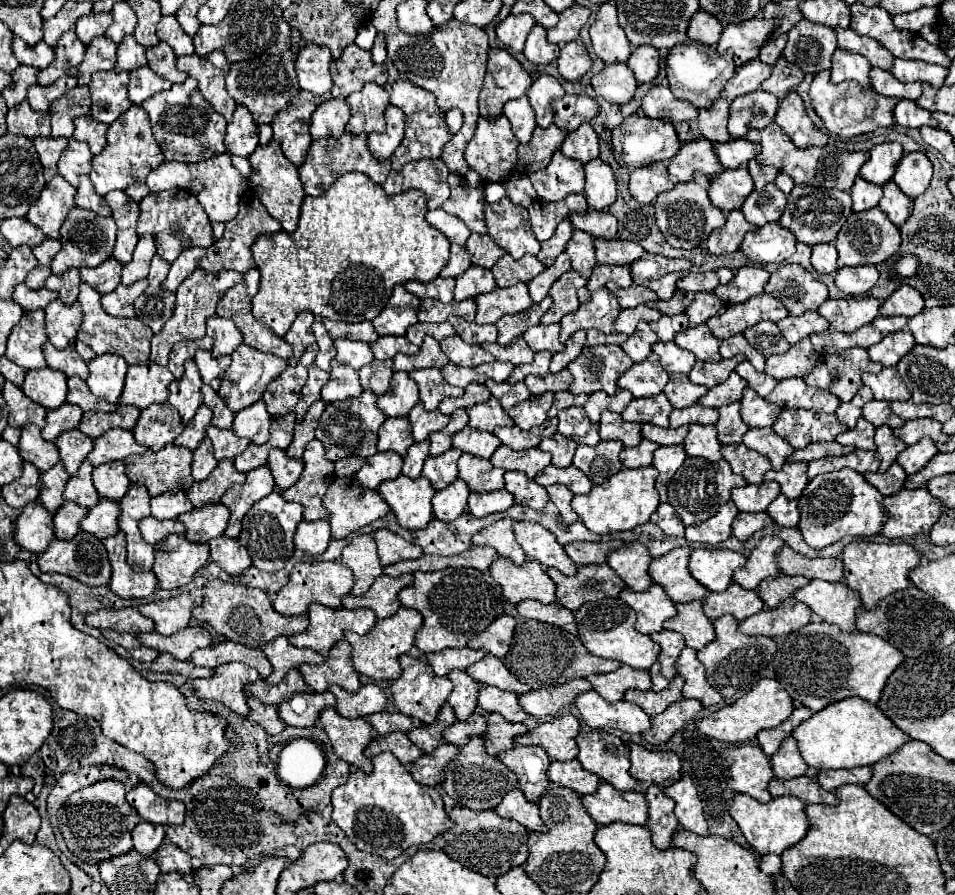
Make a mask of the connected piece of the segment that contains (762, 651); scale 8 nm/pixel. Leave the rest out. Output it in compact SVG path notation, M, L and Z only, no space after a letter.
M730 614L714 620L716 640L698 652L698 660L706 666L708 682L728 700L736 700L750 692L758 680L774 678L774 654L776 642L768 636L746 636L738 630L738 620Z

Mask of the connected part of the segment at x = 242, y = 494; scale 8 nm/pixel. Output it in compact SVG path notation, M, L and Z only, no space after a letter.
M260 466L256 470L250 470L246 474L244 484L234 484L228 488L222 496L222 504L230 510L230 520L226 528L228 538L238 538L240 534L240 524L244 514L264 496L268 496L274 490L274 480L272 474L266 466Z

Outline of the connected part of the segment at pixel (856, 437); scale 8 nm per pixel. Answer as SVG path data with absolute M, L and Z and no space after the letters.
M860 418L858 424L856 424L856 428L840 434L840 436L836 438L836 442L840 442L840 444L850 444L850 446L862 448L862 450L876 450L874 430L876 430L876 428L874 428L870 422L866 422L864 418Z

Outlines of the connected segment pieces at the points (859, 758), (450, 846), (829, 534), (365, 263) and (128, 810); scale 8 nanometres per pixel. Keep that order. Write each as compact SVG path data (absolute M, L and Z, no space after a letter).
M848 698L830 704L798 726L792 736L798 740L800 754L806 764L818 770L872 766L882 758L898 752L910 740L910 736L904 734L892 720L888 720L888 716L884 716L878 706L862 698Z
M456 806L448 812L448 816L456 822L456 826L448 832L442 834L446 840L444 852L454 858L456 862L468 866L470 870L482 872L484 876L502 876L514 866L522 866L528 858L528 830L514 822L496 816L494 810L484 810L484 812L472 812L464 806Z
M848 468L812 478L798 498L798 508L798 528L804 536L804 542L814 550L822 550L844 536L874 536L886 522L884 496L872 484L868 484L862 474Z
M348 172L332 184L332 188L318 196L306 196L300 208L300 224L296 232L262 234L252 244L252 256L262 272L258 294L252 298L252 314L266 324L276 336L286 336L296 316L304 310L318 318L332 318L344 322L374 320L392 288L408 280L430 282L438 278L450 256L450 242L442 232L426 222L426 196L420 190L408 190L396 196L386 196L380 184L374 184L366 174Z
M100 780L74 792L72 796L68 796L58 814L60 832L66 840L68 850L90 864L98 864L104 858L126 854L132 848L130 832L138 822L140 816L136 808L126 802L124 786L118 780Z

